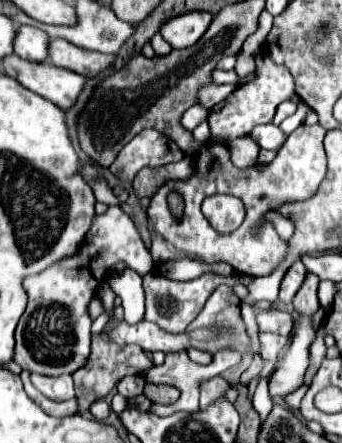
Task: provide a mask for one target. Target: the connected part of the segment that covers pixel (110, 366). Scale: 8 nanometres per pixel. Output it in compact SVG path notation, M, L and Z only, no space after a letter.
M106 332L92 336L92 352L88 356L88 362L78 368L74 376L74 388L76 388L76 400L78 400L78 414L86 412L86 404L92 404L98 398L104 398L124 376L138 374L142 368L150 368L152 360L144 354L140 346L124 346L120 348L116 342L110 340Z

